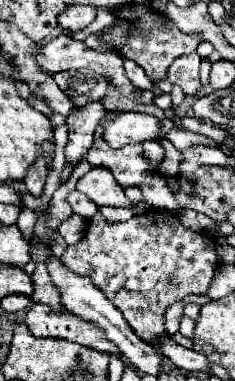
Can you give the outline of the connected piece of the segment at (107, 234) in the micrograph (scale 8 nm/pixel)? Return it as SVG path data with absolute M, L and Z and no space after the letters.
M146 210L144 214L136 214L126 222L108 222L102 218L100 212L96 212L86 228L86 236L74 244L68 246L62 254L64 266L68 266L72 272L80 276L88 276L102 292L104 296L124 314L126 322L144 338L146 342L158 340L158 336L164 336L164 312L172 302L180 302L190 294L206 294L212 282L212 276L218 266L218 254L216 254L216 240L210 234L200 234L190 228L184 228L180 218L168 210Z

